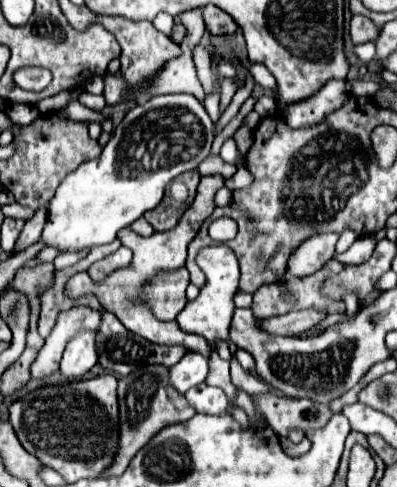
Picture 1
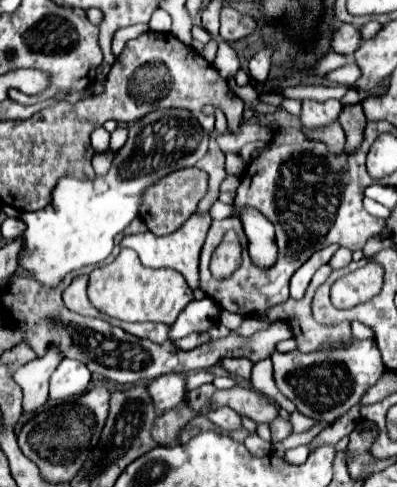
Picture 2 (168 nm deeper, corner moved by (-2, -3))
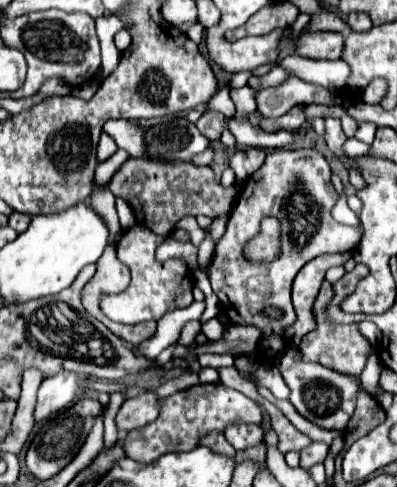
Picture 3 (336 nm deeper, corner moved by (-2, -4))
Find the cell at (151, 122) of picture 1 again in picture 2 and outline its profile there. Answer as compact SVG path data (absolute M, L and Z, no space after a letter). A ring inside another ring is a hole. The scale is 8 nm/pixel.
M186 109L152 111L130 123L128 141L114 155L108 175L96 177L94 181L62 177L48 207L20 213L26 231L22 233L24 249L20 249L18 255L18 271L30 273L32 279L44 287L56 287L68 273L102 263L114 249L112 241L116 241L138 215L142 191L172 171L194 167L206 149L208 133Z

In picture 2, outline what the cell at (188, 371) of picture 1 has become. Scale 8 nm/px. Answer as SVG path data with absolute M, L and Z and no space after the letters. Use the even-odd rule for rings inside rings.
M168 373L148 383L148 395L154 401L156 411L168 411L184 401L184 385L186 375L184 373Z

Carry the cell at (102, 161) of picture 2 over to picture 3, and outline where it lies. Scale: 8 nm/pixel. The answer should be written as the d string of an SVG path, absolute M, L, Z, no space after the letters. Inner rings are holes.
M106 186L96 188L96 190L92 192L92 196L90 196L92 208L106 220L106 224L108 224L108 228L110 228L110 244L112 244L112 240L114 240L118 228L120 228L120 224L118 224L118 216L116 216L114 200L116 200L116 198L110 194L110 190L108 190Z

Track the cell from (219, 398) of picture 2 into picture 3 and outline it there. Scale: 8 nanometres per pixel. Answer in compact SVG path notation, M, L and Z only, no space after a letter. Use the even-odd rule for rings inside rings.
M196 384L188 390L176 392L164 400L164 408L160 410L158 420L146 424L142 428L130 430L124 440L124 450L128 458L138 462L152 462L168 452L188 452L198 446L198 438L208 434L210 430L224 430L230 422L262 422L260 406L240 394L234 388L218 384Z

